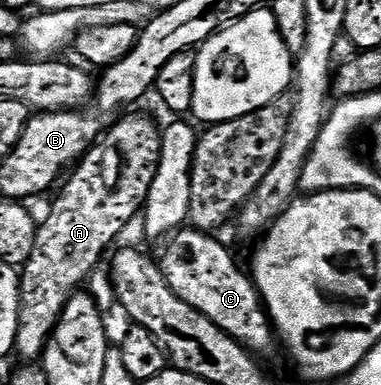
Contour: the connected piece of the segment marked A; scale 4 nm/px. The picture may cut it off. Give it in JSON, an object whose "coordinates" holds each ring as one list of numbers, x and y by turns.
{"coordinates":[[137,117,125,119,111,131,109,129,101,143,92,146,66,178,67,185,52,205,49,217,40,222,33,253,21,269,16,352,43,352,63,314,65,303,82,286,80,284,87,275,85,259,95,259,103,254,131,219,140,214,159,166,161,141,162,132,151,120]]}

